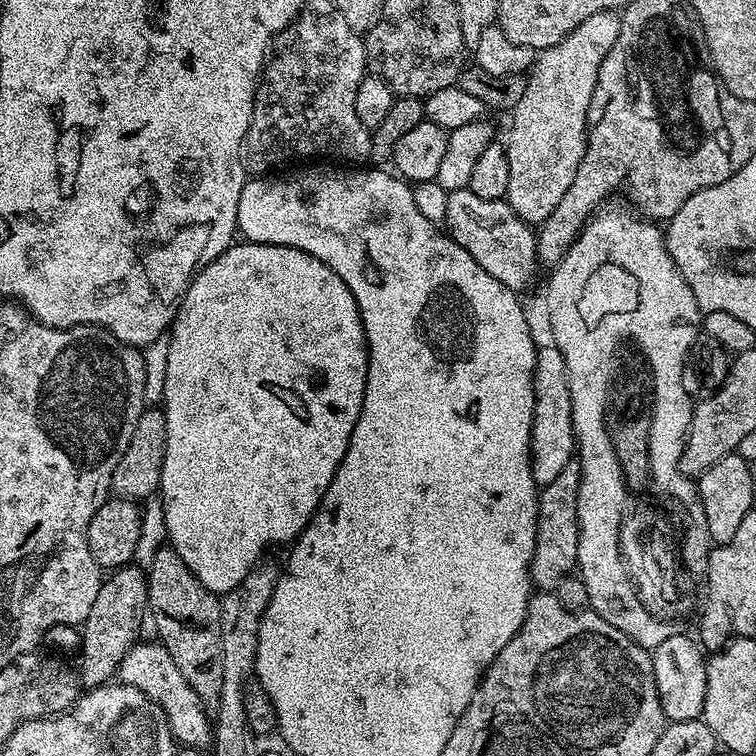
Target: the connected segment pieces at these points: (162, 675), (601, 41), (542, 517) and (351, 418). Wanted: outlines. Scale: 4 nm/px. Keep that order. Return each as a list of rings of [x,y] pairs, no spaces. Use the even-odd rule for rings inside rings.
[[[159,642],[135,643],[120,664],[118,680],[119,683],[141,688],[148,693],[151,700],[155,700],[164,709],[172,735],[181,745],[201,750],[209,747],[214,736],[209,713],[200,703],[198,694],[194,694],[194,690],[190,690],[186,678],[182,678],[182,674],[174,666],[174,658],[170,658],[170,654],[163,644]]]
[[[603,12],[590,14],[582,26],[570,30],[562,42],[543,49],[536,61],[526,73],[526,90],[522,90],[522,98],[518,98],[518,106],[510,109],[512,125],[508,128],[506,147],[510,158],[510,186],[508,187],[508,205],[527,224],[539,226],[554,214],[558,202],[570,190],[570,182],[574,182],[574,174],[578,174],[578,166],[584,157],[588,141],[588,111],[590,98],[594,98],[594,86],[598,82],[598,70],[610,54],[610,46],[618,38],[620,29],[620,12]]]
[[[572,459],[549,484],[539,489],[536,498],[536,541],[532,564],[528,572],[532,576],[533,589],[555,593],[556,587],[566,577],[577,571],[578,542],[578,490],[580,489],[580,461]]]
[[[234,242],[221,256],[211,260],[206,267],[201,268],[192,277],[188,289],[184,291],[184,296],[180,300],[180,309],[172,320],[172,327],[167,337],[170,355],[166,362],[166,390],[162,401],[162,411],[166,418],[166,454],[162,462],[162,478],[158,489],[159,496],[164,500],[167,543],[182,558],[182,562],[190,566],[190,570],[196,575],[198,582],[202,582],[202,586],[206,586],[211,592],[223,594],[234,590],[234,586],[238,586],[238,582],[242,582],[242,578],[246,578],[246,574],[250,574],[250,570],[261,563],[265,555],[264,548],[270,547],[271,544],[284,544],[287,540],[295,541],[303,533],[304,528],[312,523],[312,517],[319,513],[320,503],[327,497],[328,487],[334,483],[336,471],[343,465],[344,455],[352,442],[354,426],[360,421],[362,402],[368,394],[368,338],[362,326],[360,307],[354,302],[354,294],[348,289],[346,282],[342,282],[342,278],[338,278],[338,274],[334,274],[334,270],[326,266],[326,262],[314,258],[310,252],[292,248],[289,244],[249,244],[247,242]]]

